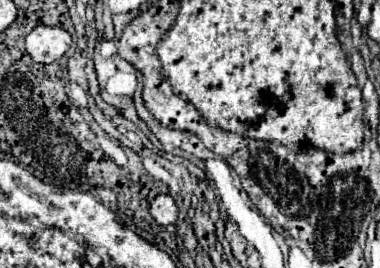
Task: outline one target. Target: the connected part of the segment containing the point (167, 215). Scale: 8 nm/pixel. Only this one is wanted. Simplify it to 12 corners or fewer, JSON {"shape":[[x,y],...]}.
{"shape":[[160,194],[150,202],[150,214],[160,226],[176,222],[172,196]]}

